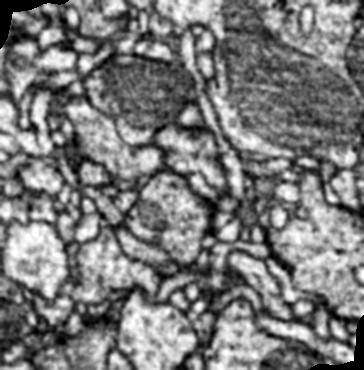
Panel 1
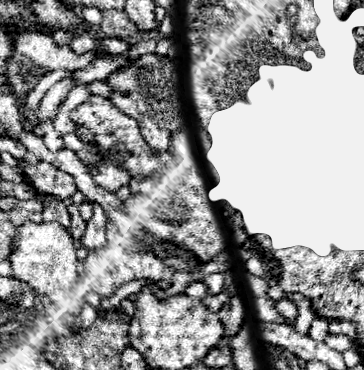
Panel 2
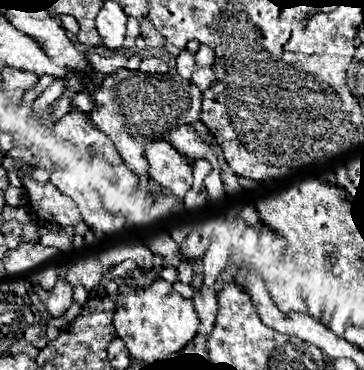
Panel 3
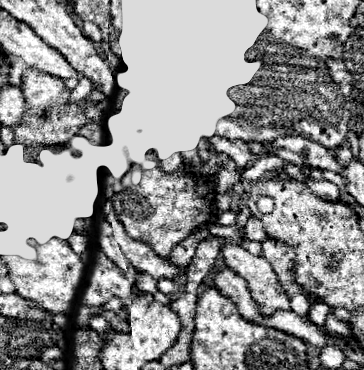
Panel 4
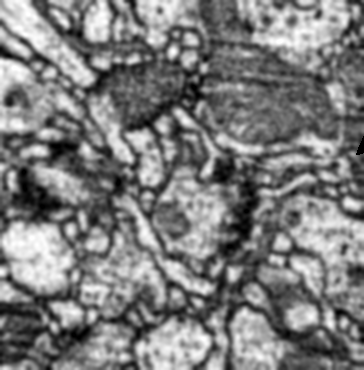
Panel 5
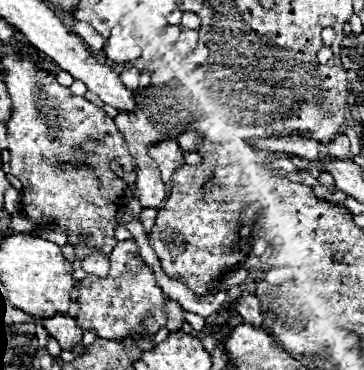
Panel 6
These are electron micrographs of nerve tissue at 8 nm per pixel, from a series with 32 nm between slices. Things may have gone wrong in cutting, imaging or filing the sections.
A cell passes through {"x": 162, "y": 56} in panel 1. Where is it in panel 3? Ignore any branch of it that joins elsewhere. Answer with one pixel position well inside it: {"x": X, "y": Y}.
{"x": 149, "y": 65}

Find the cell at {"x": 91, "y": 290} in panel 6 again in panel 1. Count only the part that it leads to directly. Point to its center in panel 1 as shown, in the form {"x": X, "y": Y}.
{"x": 103, "y": 268}

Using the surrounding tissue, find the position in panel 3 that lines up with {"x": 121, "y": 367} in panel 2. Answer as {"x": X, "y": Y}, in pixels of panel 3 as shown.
{"x": 107, "y": 357}

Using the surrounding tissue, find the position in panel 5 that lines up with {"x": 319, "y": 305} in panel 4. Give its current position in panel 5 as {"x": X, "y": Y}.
{"x": 345, "y": 318}

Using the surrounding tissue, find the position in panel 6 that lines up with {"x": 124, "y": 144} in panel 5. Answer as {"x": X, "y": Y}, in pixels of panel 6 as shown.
{"x": 152, "y": 160}

